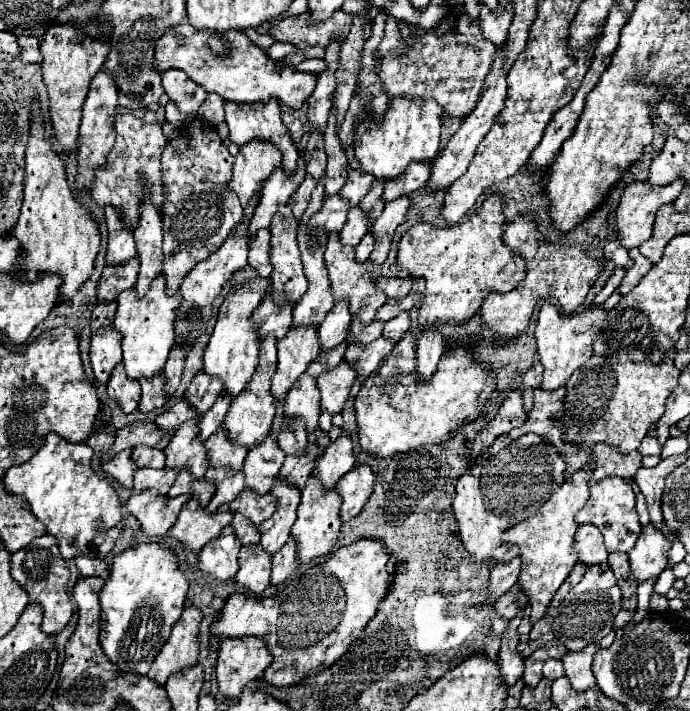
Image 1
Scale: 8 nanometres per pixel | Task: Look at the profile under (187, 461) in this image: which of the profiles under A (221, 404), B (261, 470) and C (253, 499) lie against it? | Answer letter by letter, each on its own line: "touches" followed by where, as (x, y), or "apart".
A: touches (197, 431)
B: apart
C: apart

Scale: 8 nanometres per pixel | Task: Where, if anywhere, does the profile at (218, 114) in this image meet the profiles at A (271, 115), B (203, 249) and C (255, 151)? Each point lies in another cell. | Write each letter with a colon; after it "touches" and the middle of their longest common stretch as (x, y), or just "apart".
A: touches (224, 111)
B: touches (205, 120)
C: apart

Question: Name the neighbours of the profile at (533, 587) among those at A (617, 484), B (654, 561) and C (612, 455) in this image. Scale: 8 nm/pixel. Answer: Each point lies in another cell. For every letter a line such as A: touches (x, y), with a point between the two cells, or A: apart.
A: touches (580, 508)
B: apart
C: touches (589, 475)

